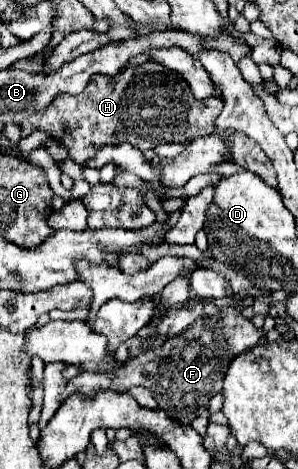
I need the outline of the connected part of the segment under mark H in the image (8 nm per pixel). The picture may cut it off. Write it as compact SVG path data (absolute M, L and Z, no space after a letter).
M143 63L139 67L123 67L117 75L93 75L89 85L79 95L57 95L49 107L39 111L39 117L27 117L21 123L21 137L31 135L33 131L45 131L53 139L59 139L69 153L69 159L83 165L89 157L97 153L95 141L101 145L131 143L139 151L153 149L161 143L185 143L195 137L209 133L221 135L227 143L227 159L243 169L259 175L269 187L279 189L277 173L271 159L239 131L223 131L215 127L215 119L223 109L219 97L195 99L189 85L181 75L161 67L159 63Z

